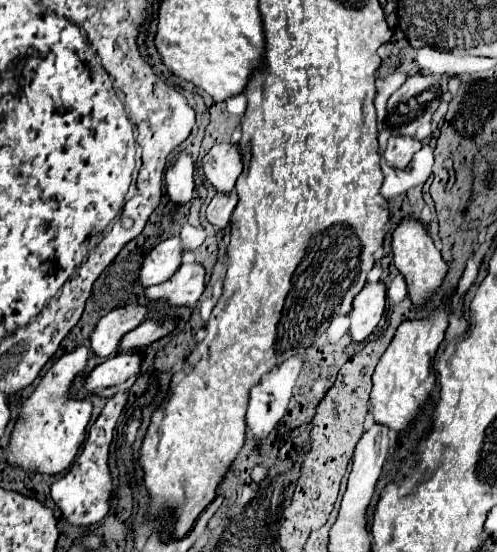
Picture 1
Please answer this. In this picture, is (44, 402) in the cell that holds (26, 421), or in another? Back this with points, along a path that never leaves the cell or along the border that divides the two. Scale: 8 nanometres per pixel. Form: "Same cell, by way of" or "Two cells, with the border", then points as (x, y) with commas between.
Same cell, by way of (34, 412)

